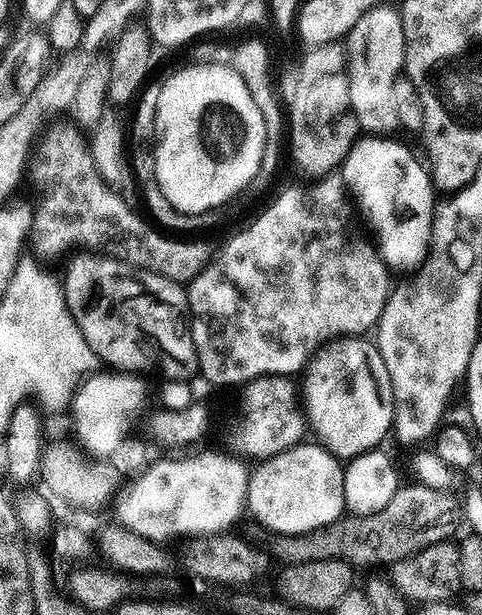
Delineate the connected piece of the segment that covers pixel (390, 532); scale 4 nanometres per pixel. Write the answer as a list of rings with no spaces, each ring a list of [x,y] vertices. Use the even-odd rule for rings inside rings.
[[[411,482],[407,488],[406,485],[400,486],[396,494],[392,494],[392,502],[376,514],[346,514],[335,524],[318,528],[305,536],[271,535],[268,552],[275,561],[283,560],[281,563],[286,566],[321,560],[343,560],[358,570],[370,568],[373,564],[389,566],[415,556],[428,546],[447,543],[454,535],[459,535],[458,527],[464,524],[464,504],[454,495],[453,491],[445,492]]]

